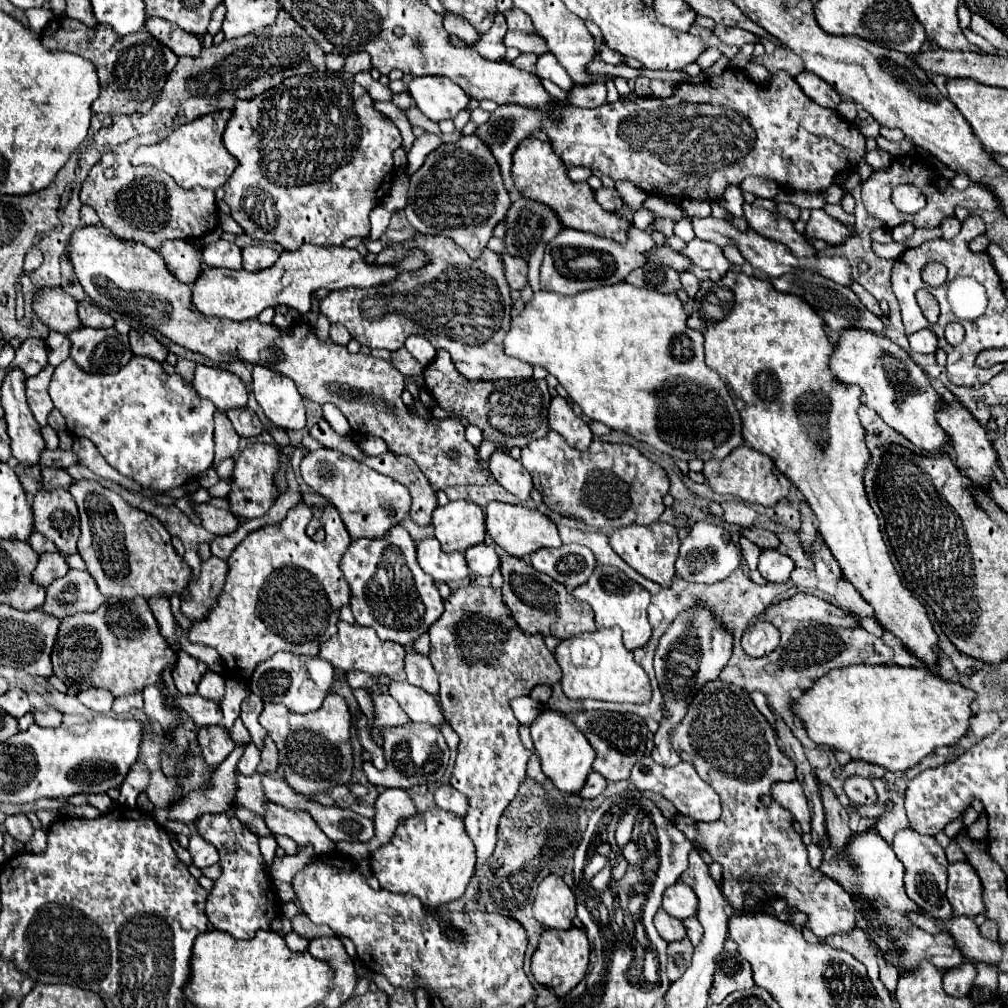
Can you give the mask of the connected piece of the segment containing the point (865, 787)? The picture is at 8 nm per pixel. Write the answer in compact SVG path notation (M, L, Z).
M849 777L845 781L845 793L851 799L851 803L871 805L877 801L877 791L875 791L873 783L865 777Z

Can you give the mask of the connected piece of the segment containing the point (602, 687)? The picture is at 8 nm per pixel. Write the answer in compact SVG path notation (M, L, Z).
M619 627L597 629L565 639L557 647L555 659L561 665L561 687L569 699L597 699L611 703L649 703L651 699L649 677L633 659L633 653L625 649Z

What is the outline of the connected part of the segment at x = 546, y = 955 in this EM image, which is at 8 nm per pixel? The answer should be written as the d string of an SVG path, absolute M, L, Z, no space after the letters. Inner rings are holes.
M571 927L567 931L557 931L557 929L547 929L541 939L539 939L539 947L533 955L531 961L531 973L535 975L535 979L551 989L557 997L567 995L583 977L589 965L589 955L591 955L591 945L587 939L587 933L583 929Z

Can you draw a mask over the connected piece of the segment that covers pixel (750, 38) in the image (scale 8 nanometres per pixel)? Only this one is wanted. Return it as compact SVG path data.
M717 25L715 27L715 35L727 43L727 45L735 45L735 47L741 47L745 43L759 43L759 37L741 29L741 27L725 27L725 25Z

